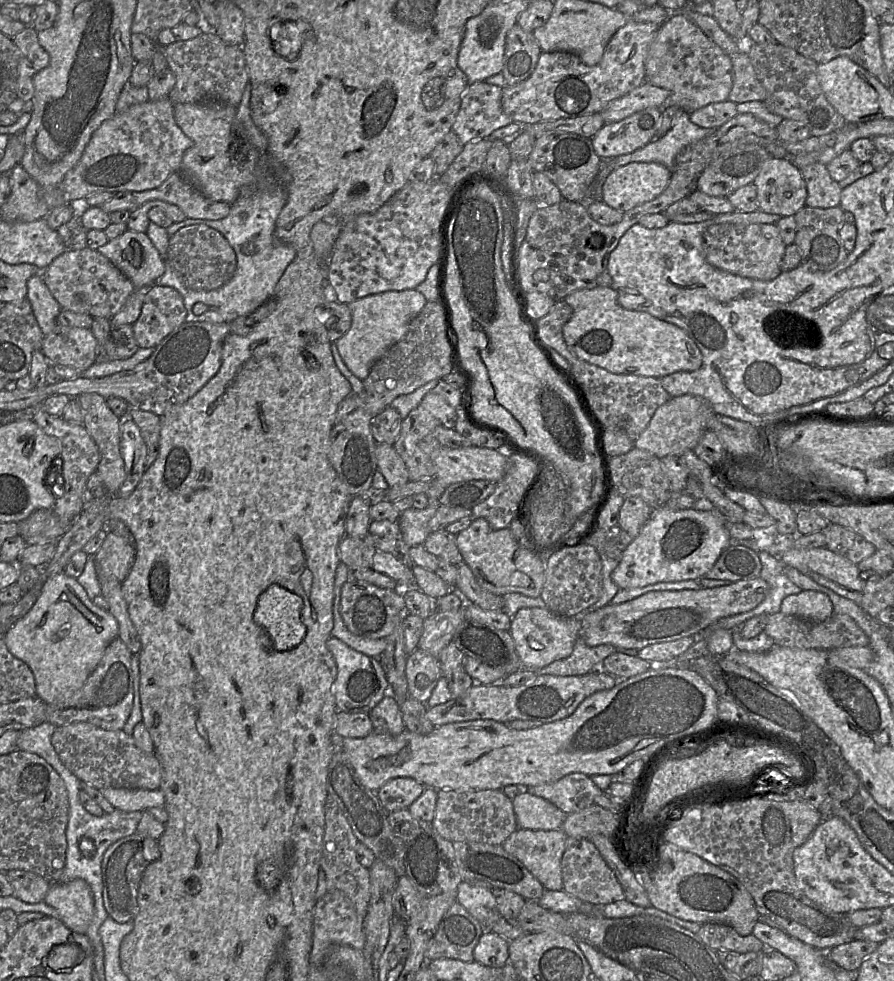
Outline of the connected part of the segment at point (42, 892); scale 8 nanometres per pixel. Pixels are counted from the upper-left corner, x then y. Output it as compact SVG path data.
M10 870L5 874L14 889L13 896L31 904L44 901L51 885L47 880L24 870Z

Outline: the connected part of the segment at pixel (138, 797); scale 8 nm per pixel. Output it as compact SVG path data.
M107 787L99 790L115 809L125 812L146 811L152 807L163 807L165 803L164 794L160 789Z

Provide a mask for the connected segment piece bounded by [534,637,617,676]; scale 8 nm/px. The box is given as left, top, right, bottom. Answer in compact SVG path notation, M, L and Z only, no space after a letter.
M578 637L570 656L534 671L536 676L583 676L600 670L604 659L616 651L615 647L609 644L589 647L581 637Z

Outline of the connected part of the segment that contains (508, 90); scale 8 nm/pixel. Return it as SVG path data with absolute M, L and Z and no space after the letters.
M629 19L611 37L601 61L593 66L586 65L571 52L542 51L529 78L502 88L503 111L523 126L600 113L611 101L645 82L646 57L660 26Z

